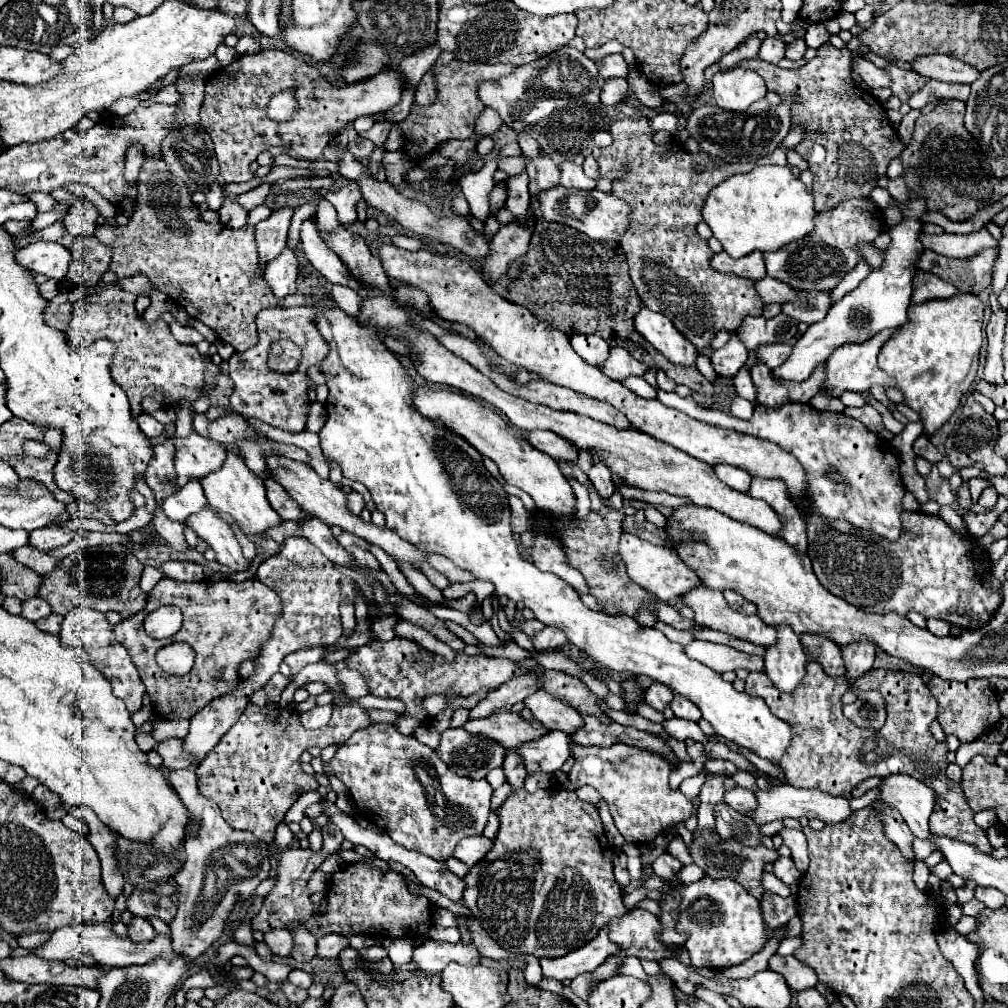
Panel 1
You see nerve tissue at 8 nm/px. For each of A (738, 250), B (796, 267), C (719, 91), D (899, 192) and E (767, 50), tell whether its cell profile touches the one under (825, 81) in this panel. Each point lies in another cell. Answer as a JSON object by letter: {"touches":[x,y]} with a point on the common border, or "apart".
{"A":{"touches":[813,202]},"B":{"touches":[842,203]},"C":{"touches":[755,72]},"D":{"touches":[878,178]},"E":{"touches":[766,61]}}

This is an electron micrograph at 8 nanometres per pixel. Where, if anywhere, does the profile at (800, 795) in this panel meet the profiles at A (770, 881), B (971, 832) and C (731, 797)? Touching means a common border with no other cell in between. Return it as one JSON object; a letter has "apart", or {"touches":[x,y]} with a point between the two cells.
{"A":"apart","B":{"touches":[813,788]},"C":{"touches":[755,804]}}

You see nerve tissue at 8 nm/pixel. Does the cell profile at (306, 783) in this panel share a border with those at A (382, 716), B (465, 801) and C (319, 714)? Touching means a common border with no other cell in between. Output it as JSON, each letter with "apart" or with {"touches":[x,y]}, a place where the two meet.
{"A":{"touches":[368,716]},"B":{"touches":[354,732]},"C":{"touches":[315,728]}}

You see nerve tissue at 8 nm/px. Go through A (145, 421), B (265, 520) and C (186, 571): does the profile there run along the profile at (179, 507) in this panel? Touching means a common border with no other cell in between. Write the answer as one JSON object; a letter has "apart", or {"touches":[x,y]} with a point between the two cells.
{"A":"apart","B":{"touches":[204,492]},"C":"apart"}

